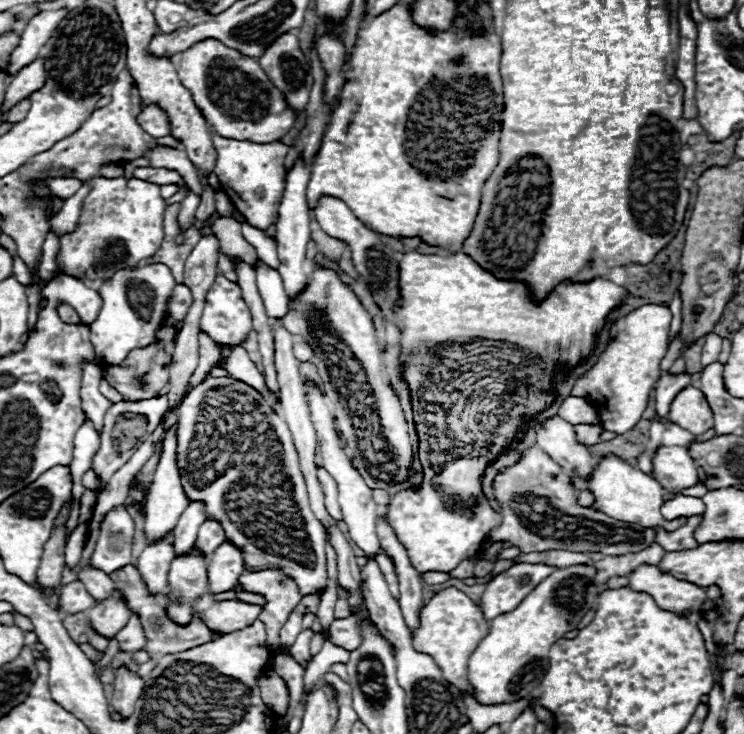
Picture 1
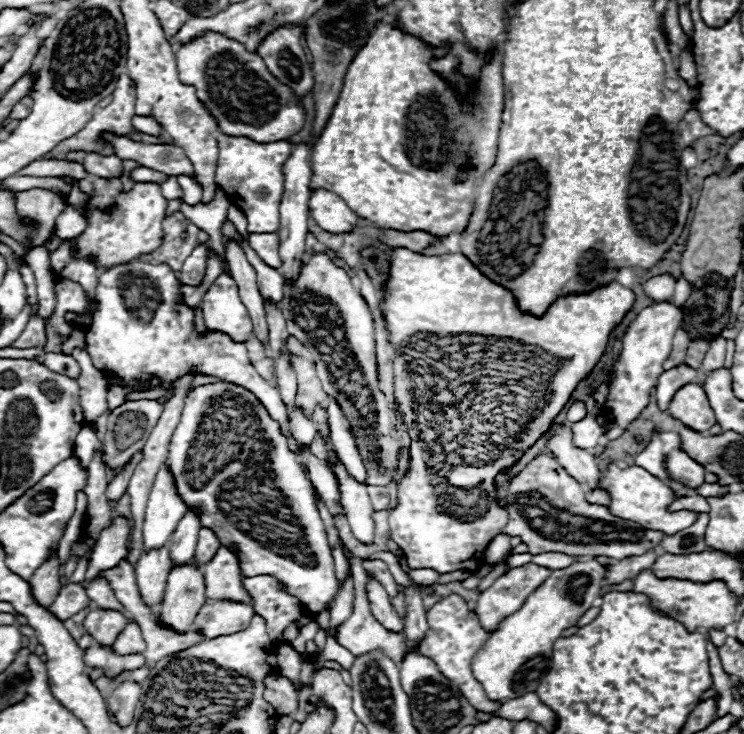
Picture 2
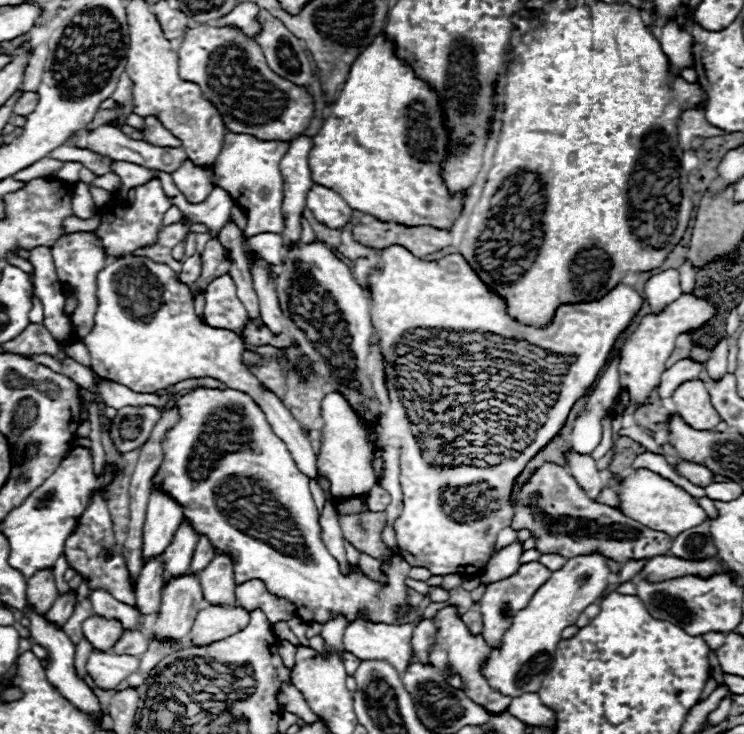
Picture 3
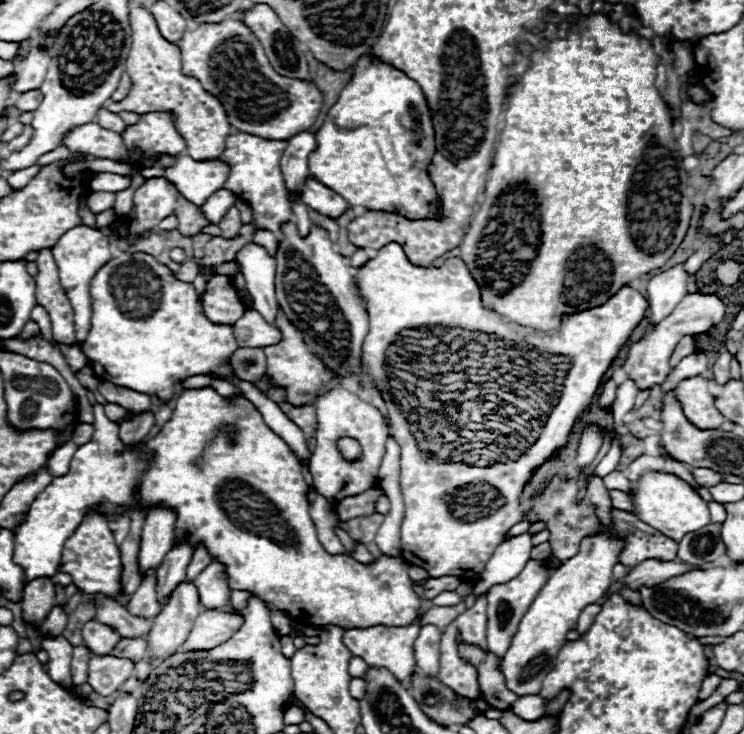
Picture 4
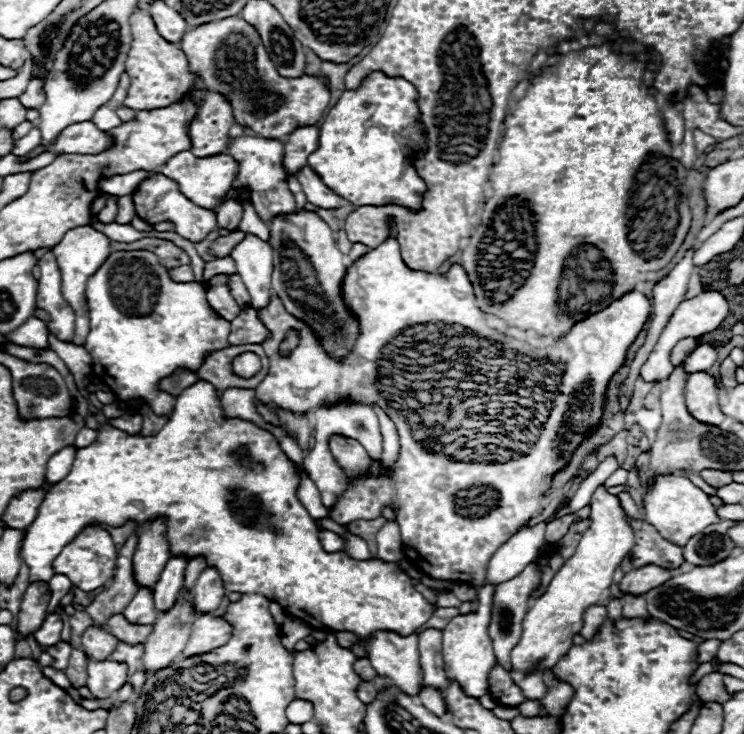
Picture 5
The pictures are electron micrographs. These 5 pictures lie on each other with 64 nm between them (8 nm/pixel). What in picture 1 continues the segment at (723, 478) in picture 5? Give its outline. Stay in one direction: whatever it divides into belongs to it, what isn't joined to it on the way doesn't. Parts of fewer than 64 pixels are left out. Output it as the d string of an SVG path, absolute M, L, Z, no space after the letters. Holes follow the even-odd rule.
M660 446L652 456L650 476L658 480L668 494L678 494L680 490L700 482L696 464L682 446Z

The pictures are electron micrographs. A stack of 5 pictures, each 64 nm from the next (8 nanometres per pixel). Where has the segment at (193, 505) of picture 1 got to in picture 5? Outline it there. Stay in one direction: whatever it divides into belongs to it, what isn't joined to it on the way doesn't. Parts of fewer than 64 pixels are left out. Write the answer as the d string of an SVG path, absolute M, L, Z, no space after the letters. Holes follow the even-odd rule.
M184 554L168 558L168 562L160 574L160 580L154 586L154 604L160 612L172 608L172 604L176 602L176 596L184 586L186 564L188 564L188 556L184 556Z

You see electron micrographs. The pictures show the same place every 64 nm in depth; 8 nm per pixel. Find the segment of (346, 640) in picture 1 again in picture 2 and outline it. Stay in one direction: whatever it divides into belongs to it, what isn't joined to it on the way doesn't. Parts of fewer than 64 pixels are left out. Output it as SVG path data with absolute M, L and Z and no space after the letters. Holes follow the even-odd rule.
M353 556L351 558L351 571L354 583L354 612L352 616L342 622L338 628L336 628L336 642L340 646L344 646L346 650L350 650L354 656L360 654L360 652L370 652L370 650L376 650L380 648L386 656L392 656L392 660L400 662L404 652L406 652L406 634L394 634L394 632L388 632L382 628L380 622L374 620L372 612L370 612L370 606L366 595L366 583L367 575L363 566L361 565L362 560Z

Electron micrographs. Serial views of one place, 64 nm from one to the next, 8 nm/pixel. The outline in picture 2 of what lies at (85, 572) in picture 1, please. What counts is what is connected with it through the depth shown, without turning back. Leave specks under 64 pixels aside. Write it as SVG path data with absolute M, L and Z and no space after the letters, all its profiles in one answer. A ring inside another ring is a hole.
M96 576L96 578L88 584L86 594L88 594L88 598L90 598L98 608L116 608L116 610L126 612L124 606L116 600L114 590L110 588L108 580L104 580L102 576Z

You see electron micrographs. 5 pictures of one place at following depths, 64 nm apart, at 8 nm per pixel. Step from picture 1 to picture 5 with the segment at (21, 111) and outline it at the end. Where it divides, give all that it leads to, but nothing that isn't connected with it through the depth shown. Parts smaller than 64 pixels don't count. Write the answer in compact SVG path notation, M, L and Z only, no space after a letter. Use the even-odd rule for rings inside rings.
M32 80L26 88L26 92L18 96L18 100L24 108L40 108L40 104L44 104L42 84L44 84L44 80Z

